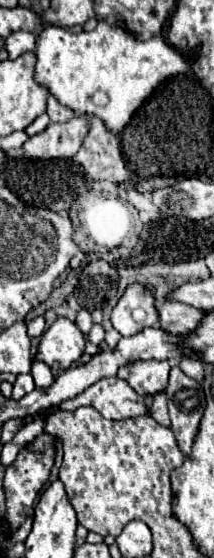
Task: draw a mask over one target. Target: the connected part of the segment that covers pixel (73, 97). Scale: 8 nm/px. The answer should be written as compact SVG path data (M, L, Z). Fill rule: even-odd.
M103 19L97 23L93 31L81 31L81 33L71 33L65 27L55 25L45 27L37 39L35 57L37 57L35 63L37 81L47 85L49 93L57 97L61 105L73 109L75 113L89 113L101 117L107 123L107 127L115 133L119 133L129 123L135 109L153 93L153 89L157 89L161 81L165 81L171 75L187 73L191 69L191 61L181 51L171 47L163 35L155 35L149 41L139 41L119 25L109 27L109 23Z

